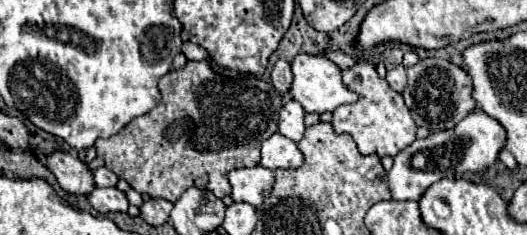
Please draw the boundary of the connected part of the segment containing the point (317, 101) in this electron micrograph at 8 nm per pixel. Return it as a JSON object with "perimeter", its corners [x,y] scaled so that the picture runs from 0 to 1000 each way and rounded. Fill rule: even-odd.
{"perimeter":[[[584,226],[562,234],[562,251],[554,260],[554,311],[558,311],[558,353],[550,370],[550,413],[569,430],[581,481],[634,472],[645,447],[672,438],[679,421],[679,404],[653,362],[649,294],[611,234],[584,234]]]}

